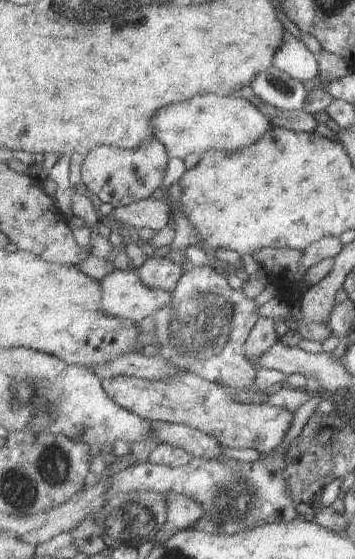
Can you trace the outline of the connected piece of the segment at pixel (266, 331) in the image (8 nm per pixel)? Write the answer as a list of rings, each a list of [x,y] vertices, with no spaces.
[[[259,317],[257,325],[251,331],[250,339],[246,343],[245,355],[252,363],[259,363],[261,357],[273,349],[280,340],[275,331],[275,321],[271,317]]]

